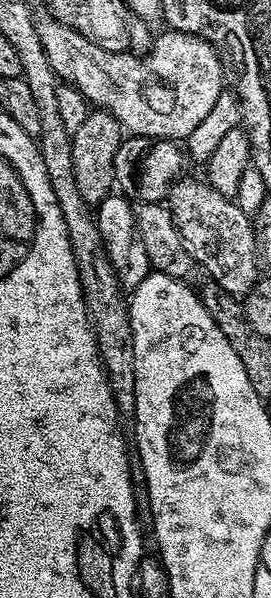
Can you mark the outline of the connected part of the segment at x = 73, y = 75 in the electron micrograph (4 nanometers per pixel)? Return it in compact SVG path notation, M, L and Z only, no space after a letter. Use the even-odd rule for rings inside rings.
M53 19L37 22L40 42L47 52L48 63L58 79L67 85L75 85L91 106L111 113L122 125L127 134L136 137L153 137L155 139L184 139L212 111L216 99L224 92L222 72L224 66L213 45L191 33L165 31L158 33L149 46L146 58L137 57L137 52L113 53L104 51L96 43L92 43L80 31L68 27Z

